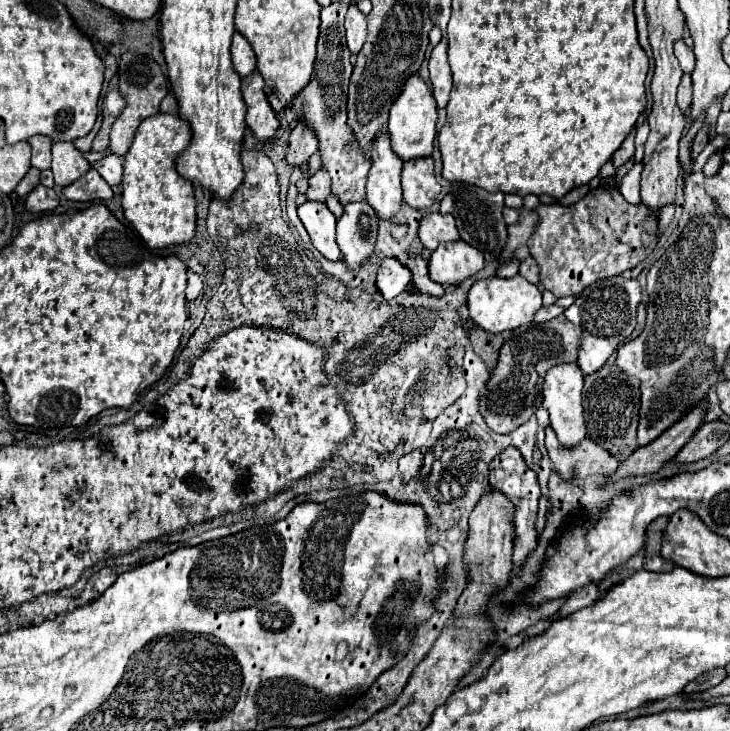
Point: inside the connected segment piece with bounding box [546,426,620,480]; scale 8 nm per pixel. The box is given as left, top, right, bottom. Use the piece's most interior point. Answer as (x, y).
(587, 458)

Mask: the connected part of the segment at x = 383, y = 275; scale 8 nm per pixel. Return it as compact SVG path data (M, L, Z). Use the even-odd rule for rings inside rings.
M386 258L378 268L376 286L386 300L392 300L406 290L410 280L412 280L412 272L404 264L400 264L396 258Z

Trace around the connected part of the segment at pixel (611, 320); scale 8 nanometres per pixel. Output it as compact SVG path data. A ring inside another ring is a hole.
M612 276L598 280L574 300L574 304L564 312L566 320L582 328L582 346L578 354L578 366L584 374L594 374L604 366L614 350L626 342L636 326L636 306L642 300L640 284L636 280L626 280L622 276Z

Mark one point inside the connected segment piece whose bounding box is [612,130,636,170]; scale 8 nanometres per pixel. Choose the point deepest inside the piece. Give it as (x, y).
(626, 151)

